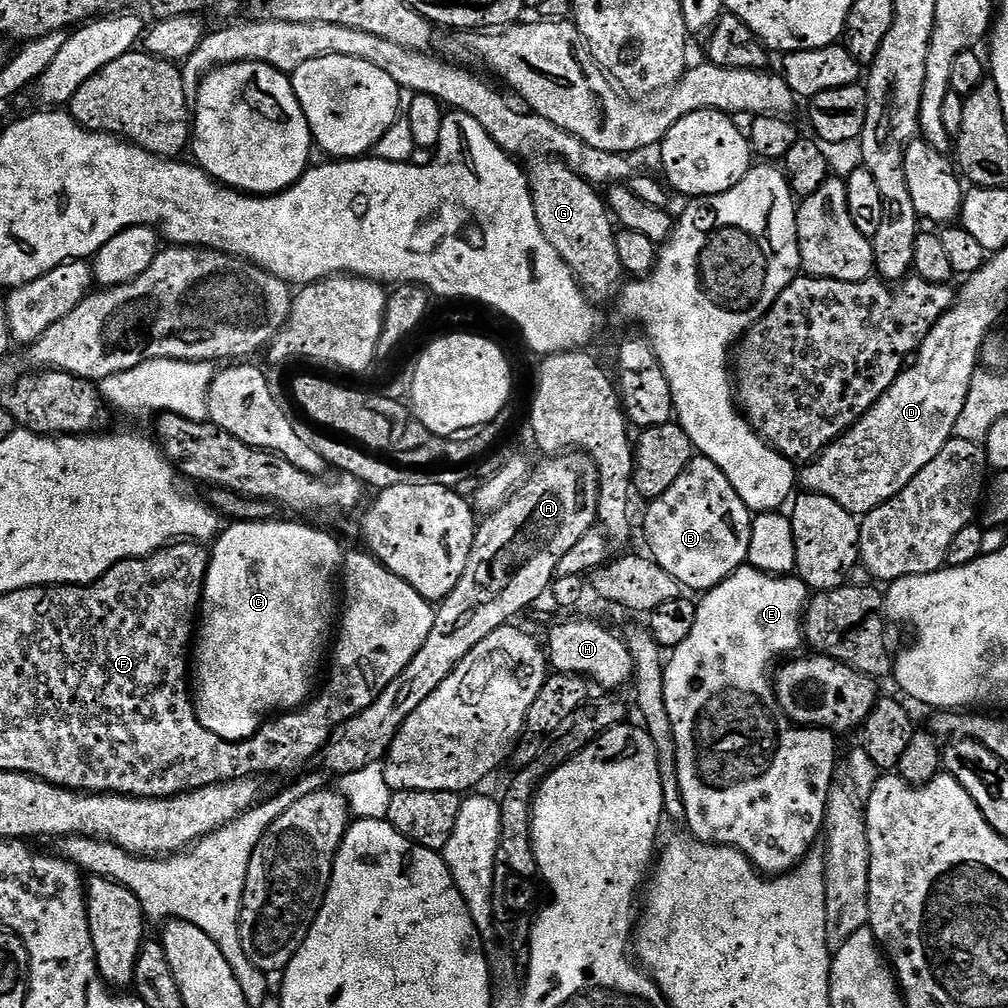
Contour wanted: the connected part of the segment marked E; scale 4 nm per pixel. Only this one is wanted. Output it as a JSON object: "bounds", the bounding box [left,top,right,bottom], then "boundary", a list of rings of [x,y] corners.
{"bounds":[664,566,836,874],"boundary":[[[745,566],[739,568],[730,578],[726,578],[718,586],[699,597],[696,609],[698,618],[694,618],[694,627],[690,630],[690,638],[682,642],[682,646],[671,649],[664,665],[666,678],[666,714],[670,714],[670,726],[674,730],[674,746],[676,747],[676,765],[678,766],[678,786],[684,799],[684,820],[688,824],[687,831],[703,844],[725,844],[738,849],[758,871],[765,874],[783,874],[791,872],[809,852],[813,851],[816,839],[821,839],[824,826],[824,815],[828,812],[828,793],[834,787],[832,775],[836,772],[836,740],[831,731],[822,728],[794,726],[792,721],[778,714],[776,689],[774,687],[773,668],[781,658],[791,657],[801,651],[804,638],[804,610],[808,606],[810,589],[799,575],[771,576],[762,570]]]}

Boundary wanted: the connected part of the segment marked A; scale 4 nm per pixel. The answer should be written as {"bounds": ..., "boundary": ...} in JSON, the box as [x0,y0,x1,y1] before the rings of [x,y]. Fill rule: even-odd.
{"bounds":[322,450,600,778],"boundary":[[[575,450],[563,453],[558,456],[548,456],[540,465],[531,469],[530,475],[508,501],[496,512],[485,515],[482,523],[477,527],[474,546],[470,550],[470,562],[466,562],[466,574],[458,582],[458,586],[446,599],[439,601],[436,608],[436,621],[430,629],[430,636],[410,658],[406,670],[378,694],[378,698],[362,714],[350,718],[338,730],[334,730],[332,737],[328,739],[328,745],[324,747],[322,753],[323,767],[332,773],[333,777],[341,778],[344,775],[353,774],[355,771],[363,770],[372,763],[381,763],[388,755],[388,747],[394,742],[398,730],[446,682],[446,678],[456,664],[482,642],[482,638],[490,638],[494,630],[505,627],[515,618],[519,612],[524,612],[551,584],[557,579],[556,571],[558,562],[566,555],[577,542],[591,528],[597,527],[598,521],[598,490],[600,489],[600,479],[596,463]]]}

